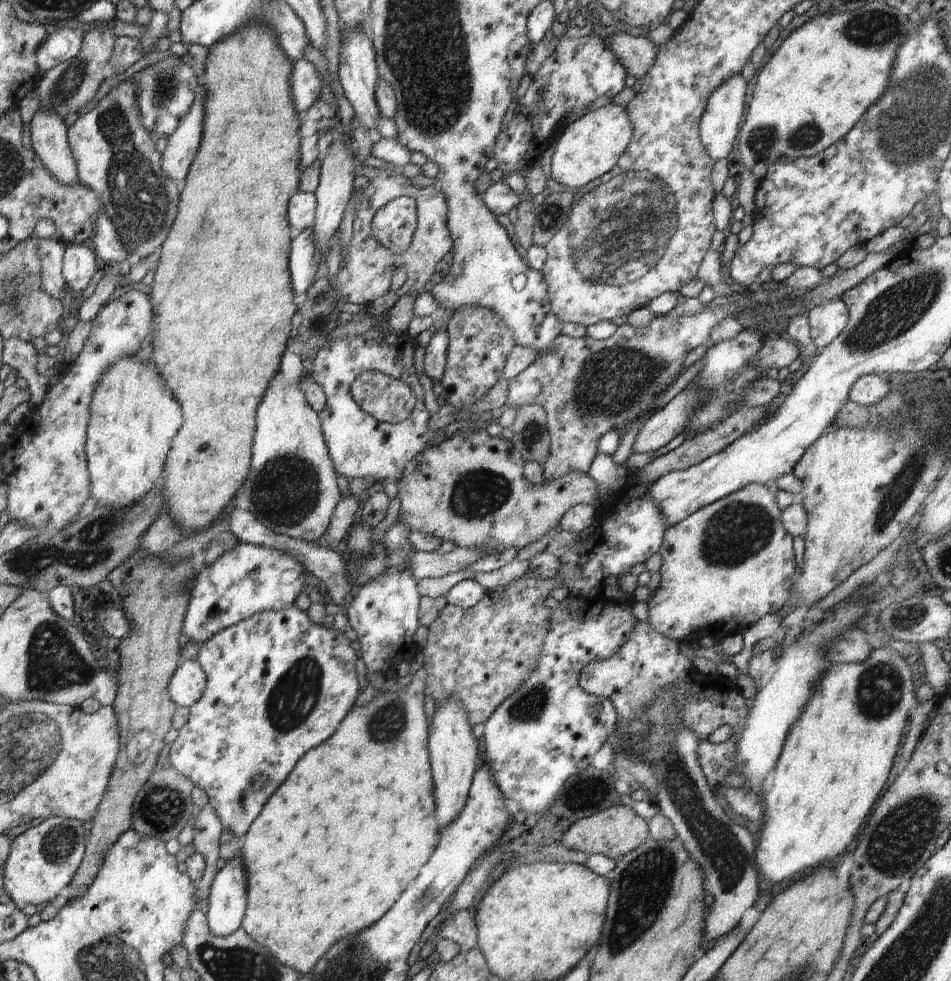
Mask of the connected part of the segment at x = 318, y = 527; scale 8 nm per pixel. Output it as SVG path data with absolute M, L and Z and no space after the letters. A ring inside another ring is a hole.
M280 370L269 380L256 413L250 472L239 490L247 495L250 504L248 510L256 520L276 534L320 543L342 496L336 483L338 474L326 448L319 416L308 404L299 384L300 382L288 384Z

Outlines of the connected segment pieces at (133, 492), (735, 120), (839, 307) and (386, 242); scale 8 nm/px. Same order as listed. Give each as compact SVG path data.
M128 355L112 363L100 377L89 402L89 423L85 453L90 475L91 496L107 507L121 507L137 501L162 481L160 473L171 447L173 436L182 424L181 406L170 392L163 376L156 372L150 360Z
M741 73L733 74L723 80L719 87L708 97L706 108L699 120L699 135L706 152L714 162L726 159L726 156L736 148L742 112L744 112L744 98L746 98L747 82Z
M840 297L824 301L807 312L810 338L817 348L830 344L846 328L849 319L847 306Z
M401 196L382 208L374 235L392 254L399 255L411 245L417 230L417 205L413 198Z

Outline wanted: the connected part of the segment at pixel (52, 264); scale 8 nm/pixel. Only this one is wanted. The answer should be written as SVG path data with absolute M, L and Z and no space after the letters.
M56 237L50 239L39 239L37 247L39 248L38 252L41 260L41 283L43 284L44 290L48 292L50 296L65 301L66 306L69 290L64 277L62 276L62 265L63 256L68 245Z

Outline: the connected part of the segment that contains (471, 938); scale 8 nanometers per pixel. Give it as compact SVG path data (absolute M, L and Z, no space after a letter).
M467 910L453 912L441 924L438 931L438 940L448 938L460 946L460 953L477 948L477 926L475 919L471 918Z

